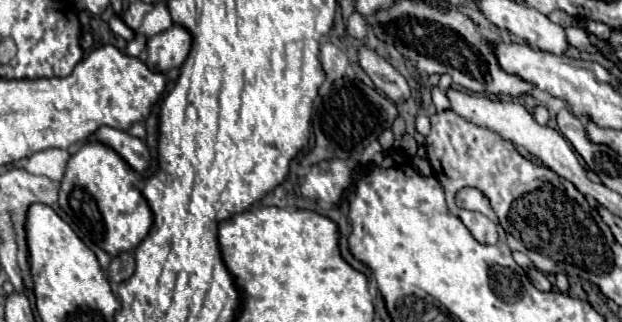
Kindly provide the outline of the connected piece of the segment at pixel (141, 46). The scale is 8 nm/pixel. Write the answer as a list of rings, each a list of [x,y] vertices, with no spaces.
[[[137,33],[137,37],[127,45],[127,49],[125,49],[125,53],[129,55],[129,57],[141,57],[143,55],[143,51],[145,51],[145,37],[143,35],[139,35]]]

